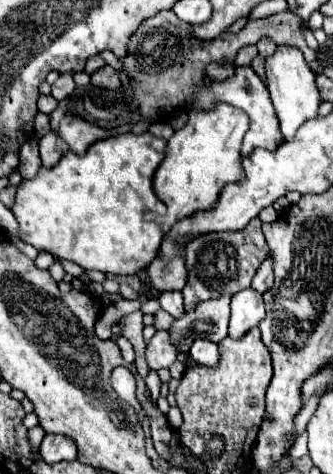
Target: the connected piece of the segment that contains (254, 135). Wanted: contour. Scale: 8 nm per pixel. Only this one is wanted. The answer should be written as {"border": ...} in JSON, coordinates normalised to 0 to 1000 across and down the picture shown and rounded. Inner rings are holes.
{"border":[[[751,137],[739,141],[709,141],[703,162],[685,162],[673,175],[655,171],[631,171],[631,175],[607,175],[607,184],[595,192],[583,192],[583,222],[607,226],[613,234],[643,226],[643,217],[691,217],[727,234],[739,234],[745,251],[751,251],[751,268],[739,276],[733,302],[727,302],[727,327],[751,327],[751,319],[793,310],[793,314],[829,314],[853,293],[847,293],[847,276],[835,276],[835,247],[823,234],[823,222],[811,213],[805,188],[787,175],[787,167],[763,154],[763,146]]]}

